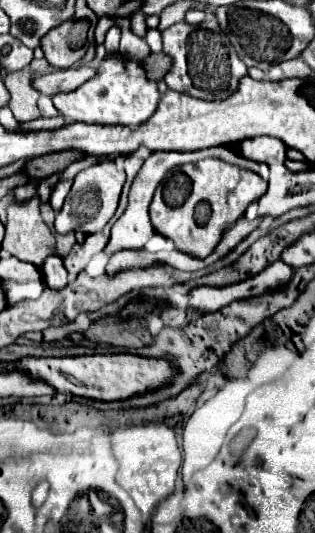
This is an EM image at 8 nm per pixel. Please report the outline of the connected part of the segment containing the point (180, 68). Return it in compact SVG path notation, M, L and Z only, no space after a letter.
M208 17L202 25L188 25L176 23L162 31L164 39L164 53L172 57L172 69L166 73L164 81L170 89L188 93L198 99L224 99L236 91L240 77L246 75L246 65L240 61L232 45L228 43L226 35L220 31L214 17Z

